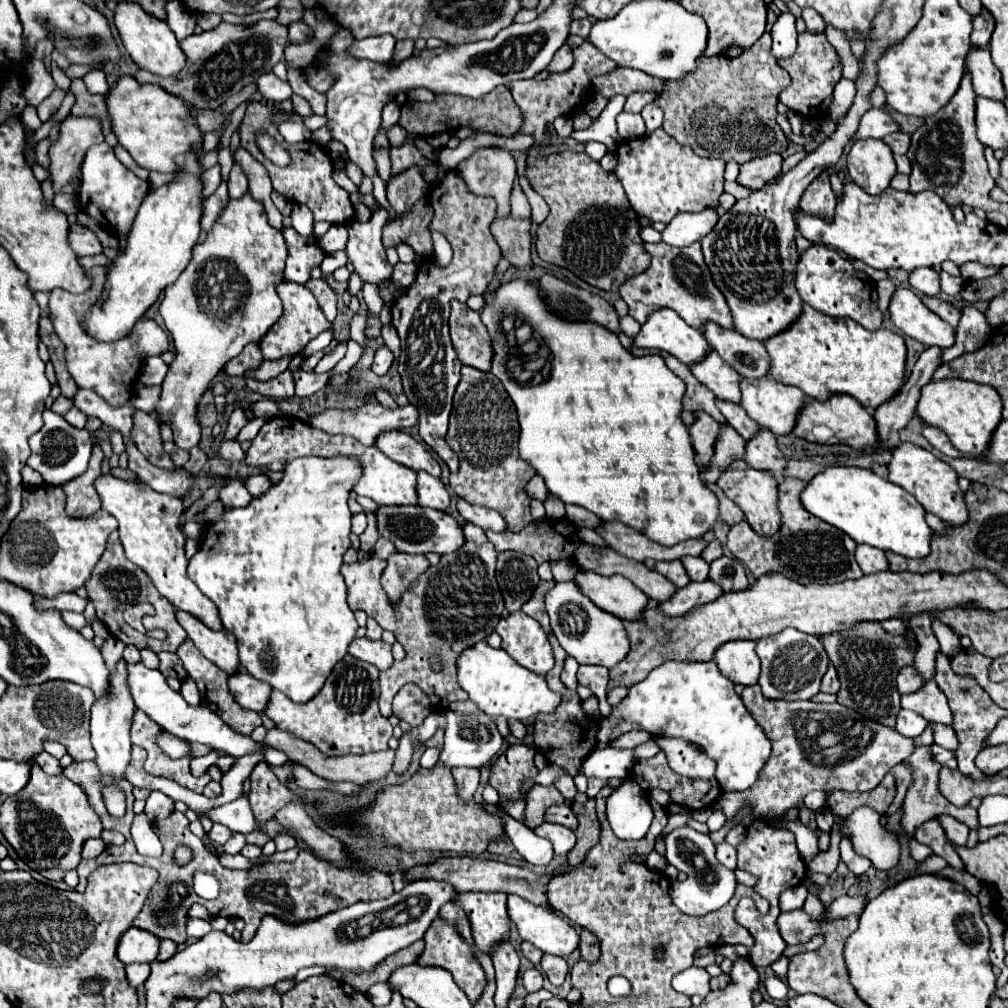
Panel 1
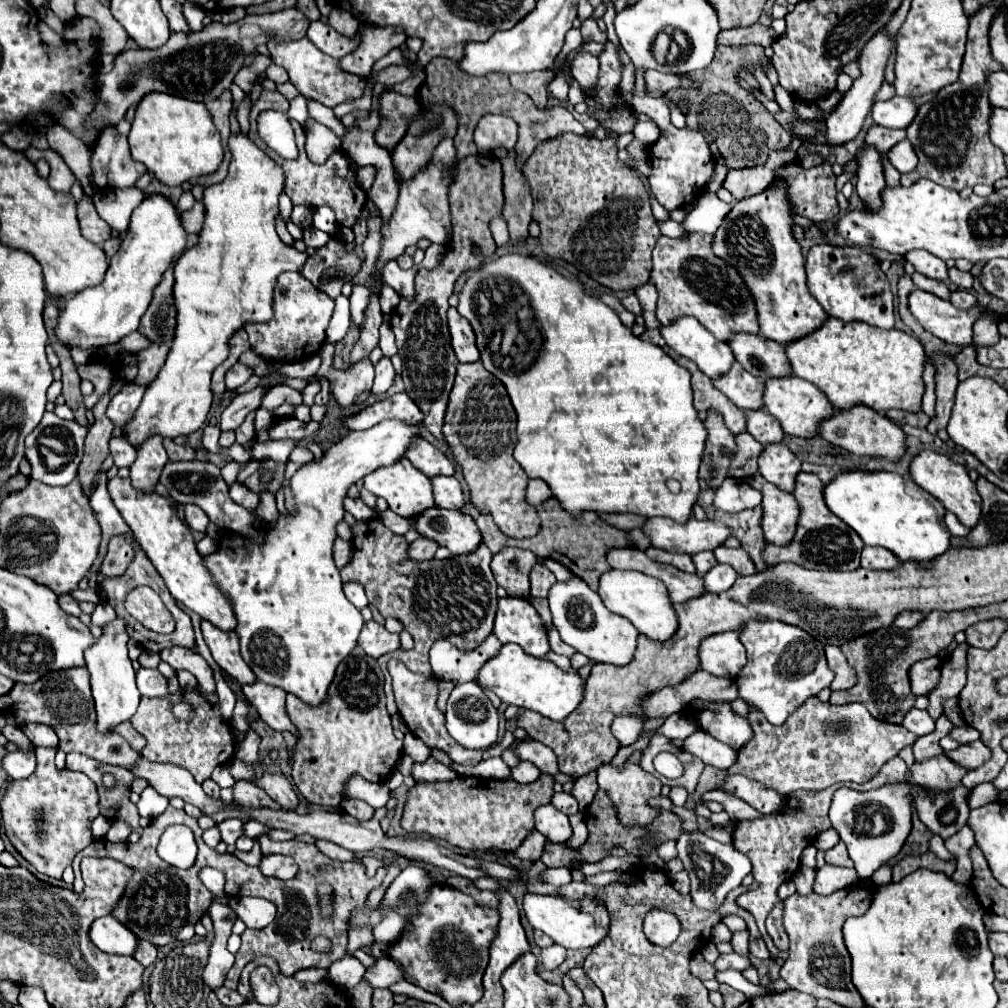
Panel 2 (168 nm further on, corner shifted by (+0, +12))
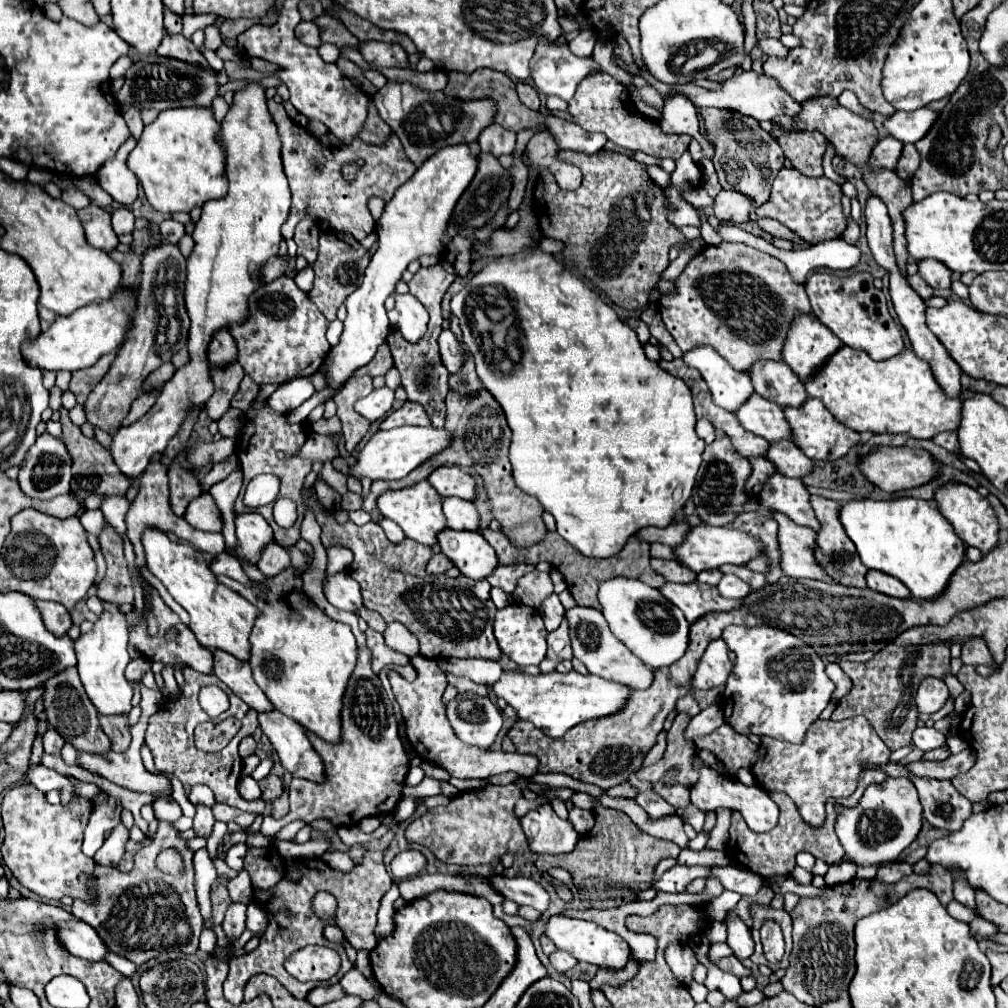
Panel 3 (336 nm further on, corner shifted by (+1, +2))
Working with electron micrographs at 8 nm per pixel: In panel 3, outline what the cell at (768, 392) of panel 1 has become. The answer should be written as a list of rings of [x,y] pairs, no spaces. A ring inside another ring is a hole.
[[[809,398],[805,406],[785,410],[785,418],[793,428],[793,442],[811,458],[811,460],[839,460],[851,448],[861,444],[861,436],[833,418],[833,414],[823,406],[821,400]]]

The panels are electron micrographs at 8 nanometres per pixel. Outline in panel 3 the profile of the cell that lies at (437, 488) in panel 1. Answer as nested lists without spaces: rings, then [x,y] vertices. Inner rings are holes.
[[[445,498],[443,512],[447,518],[447,526],[451,530],[471,530],[471,532],[479,530],[481,518],[471,502],[461,502],[459,498]]]

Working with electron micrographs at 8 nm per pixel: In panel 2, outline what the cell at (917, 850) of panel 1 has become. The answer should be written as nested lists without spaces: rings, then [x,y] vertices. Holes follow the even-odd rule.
[[[932,836],[932,838],[930,838],[930,842],[928,842],[928,850],[934,852],[938,858],[944,858],[944,860],[952,860],[952,858],[954,858],[954,856],[946,850],[944,840],[942,840],[940,836]]]

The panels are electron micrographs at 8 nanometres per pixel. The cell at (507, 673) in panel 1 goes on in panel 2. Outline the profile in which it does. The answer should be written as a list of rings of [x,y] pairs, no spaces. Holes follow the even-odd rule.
[[[504,644],[496,656],[482,664],[474,682],[492,690],[506,704],[514,704],[522,710],[534,710],[552,720],[566,718],[580,704],[584,686],[584,680],[580,680],[576,670],[562,672],[548,660],[528,656],[518,644]]]

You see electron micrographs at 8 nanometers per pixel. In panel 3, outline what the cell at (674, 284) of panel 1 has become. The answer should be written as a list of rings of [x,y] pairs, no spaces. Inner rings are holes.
[[[725,242],[721,246],[705,246],[687,264],[685,272],[677,278],[677,294],[663,296],[659,300],[659,310],[669,334],[683,352],[697,346],[711,346],[735,370],[749,372],[759,360],[783,360],[781,350],[787,340],[787,332],[797,316],[811,314],[811,304],[805,294],[805,286],[795,286],[781,260],[745,244]]]

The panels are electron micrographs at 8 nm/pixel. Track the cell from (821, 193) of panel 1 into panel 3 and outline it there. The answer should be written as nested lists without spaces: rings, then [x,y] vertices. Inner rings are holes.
[[[783,168],[775,182],[773,182],[773,194],[765,206],[757,208],[757,216],[761,218],[775,218],[783,226],[787,226],[791,232],[795,232],[801,240],[807,244],[819,244],[825,240],[841,238],[841,234],[847,228],[847,216],[841,208],[841,186],[831,182],[829,178],[813,178],[805,176],[795,168]]]

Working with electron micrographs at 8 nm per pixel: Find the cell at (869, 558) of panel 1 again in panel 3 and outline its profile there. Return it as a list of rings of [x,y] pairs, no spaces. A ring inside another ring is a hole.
[[[869,570],[867,586],[875,592],[889,594],[893,598],[911,598],[909,590],[901,582],[897,582],[897,578],[891,578],[889,574],[881,574],[879,570]]]

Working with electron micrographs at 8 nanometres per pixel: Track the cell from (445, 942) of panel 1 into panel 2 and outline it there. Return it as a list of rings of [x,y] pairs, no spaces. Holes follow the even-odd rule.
[[[436,884],[430,892],[430,900],[426,900],[426,908],[422,908],[422,916],[412,920],[414,932],[400,938],[394,948],[390,948],[390,958],[398,960],[404,970],[408,972],[406,978],[434,994],[440,994],[450,1004],[476,1004],[482,998],[482,972],[488,960],[488,946],[494,938],[494,928],[498,924],[498,912],[492,908],[478,908],[470,896],[462,896],[462,892],[446,886]]]

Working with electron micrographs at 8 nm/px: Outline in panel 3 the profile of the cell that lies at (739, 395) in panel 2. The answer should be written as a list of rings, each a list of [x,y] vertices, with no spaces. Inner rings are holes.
[[[753,394],[753,400],[749,400],[741,412],[735,414],[745,430],[749,430],[755,436],[765,438],[767,442],[779,442],[779,440],[791,440],[793,432],[791,426],[783,414],[783,408],[761,398],[759,394]]]

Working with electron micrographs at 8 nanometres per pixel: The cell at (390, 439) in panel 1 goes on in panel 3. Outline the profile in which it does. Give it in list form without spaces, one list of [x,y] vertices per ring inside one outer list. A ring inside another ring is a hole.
[[[441,466],[427,480],[443,498],[455,496],[467,502],[473,502],[477,498],[475,478],[457,466]]]

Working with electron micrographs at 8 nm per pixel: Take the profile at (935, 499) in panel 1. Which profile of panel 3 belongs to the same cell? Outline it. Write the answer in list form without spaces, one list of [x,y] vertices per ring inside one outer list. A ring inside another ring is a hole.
[[[947,484],[935,494],[935,506],[941,510],[941,514],[951,522],[951,526],[957,530],[961,540],[973,548],[979,548],[983,554],[993,550],[999,540],[999,522],[997,516],[989,504],[987,498],[983,498],[977,490],[965,486],[965,484]]]

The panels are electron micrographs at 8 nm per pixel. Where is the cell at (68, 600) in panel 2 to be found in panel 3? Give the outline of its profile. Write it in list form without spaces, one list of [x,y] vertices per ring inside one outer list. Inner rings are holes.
[[[35,600],[35,606],[39,608],[41,612],[41,618],[45,622],[45,626],[49,628],[49,632],[53,630],[53,634],[57,636],[65,636],[71,628],[71,618],[69,618],[69,612],[63,604],[57,604],[57,602],[45,602],[45,600]]]

